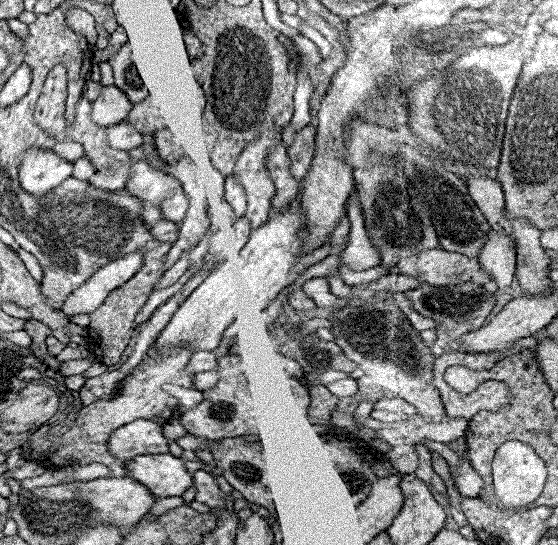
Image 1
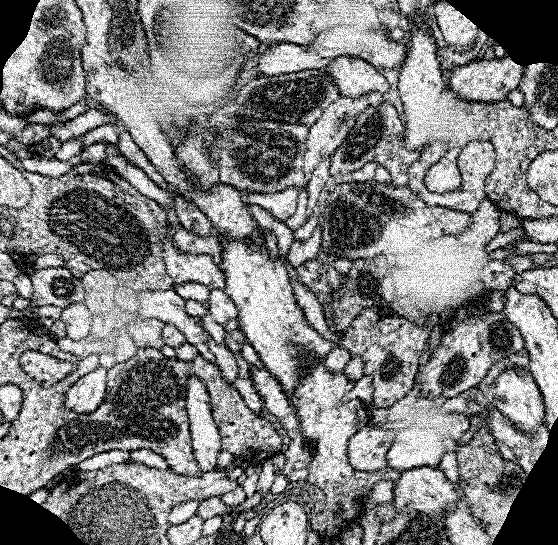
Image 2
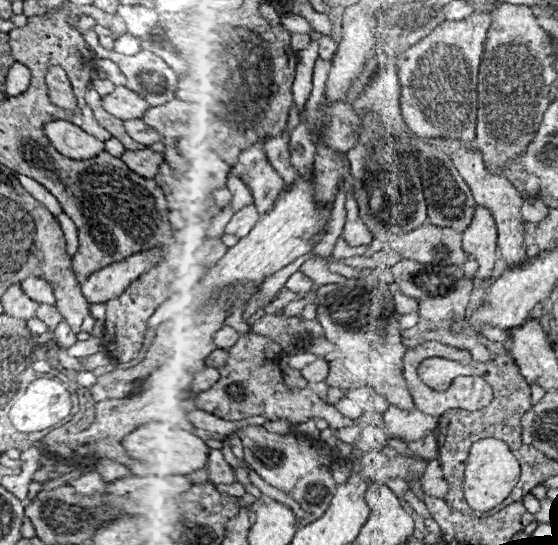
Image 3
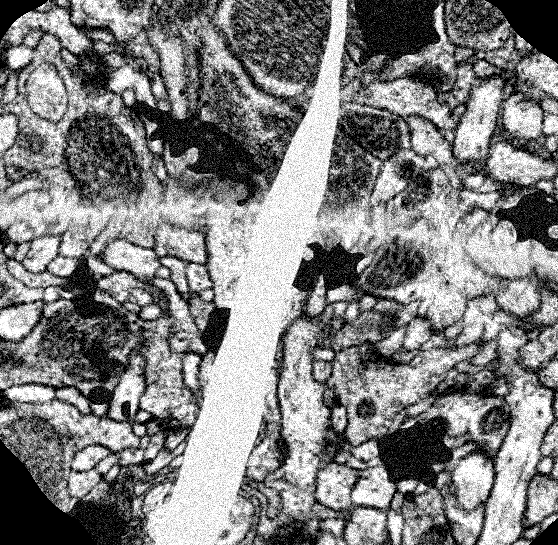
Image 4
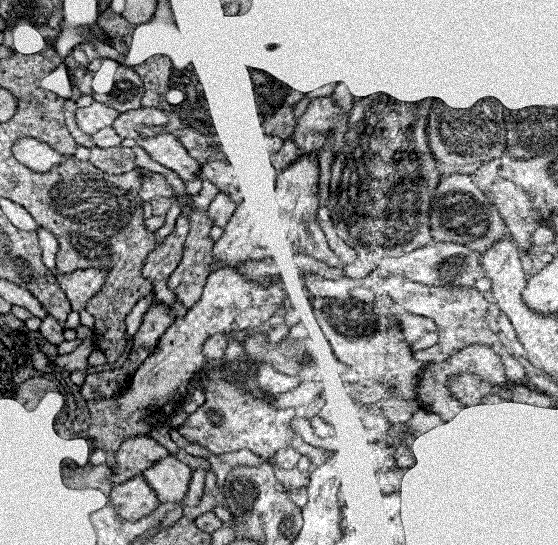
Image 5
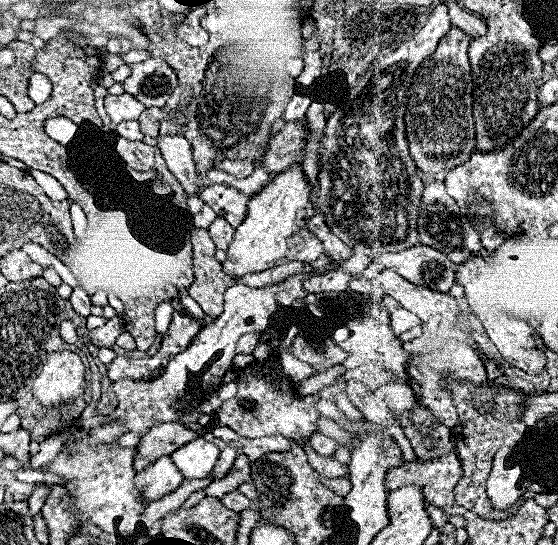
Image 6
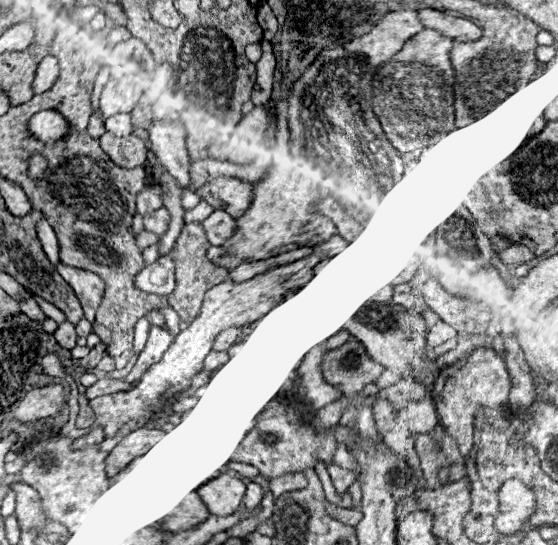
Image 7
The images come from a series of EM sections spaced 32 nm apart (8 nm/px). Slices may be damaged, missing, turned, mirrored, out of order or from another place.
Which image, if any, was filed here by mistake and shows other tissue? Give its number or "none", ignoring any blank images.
none

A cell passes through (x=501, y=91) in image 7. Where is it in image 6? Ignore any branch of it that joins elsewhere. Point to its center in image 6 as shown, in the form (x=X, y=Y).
(x=506, y=62)

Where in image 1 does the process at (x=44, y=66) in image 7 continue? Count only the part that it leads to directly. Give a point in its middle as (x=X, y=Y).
(x=19, y=82)

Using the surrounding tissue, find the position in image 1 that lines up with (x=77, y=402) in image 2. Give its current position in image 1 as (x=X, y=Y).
(x=26, y=166)

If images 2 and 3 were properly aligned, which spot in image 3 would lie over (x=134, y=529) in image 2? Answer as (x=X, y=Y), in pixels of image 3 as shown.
(x=0, y=257)

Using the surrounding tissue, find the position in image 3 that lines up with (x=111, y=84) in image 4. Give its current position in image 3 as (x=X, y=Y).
(x=289, y=21)

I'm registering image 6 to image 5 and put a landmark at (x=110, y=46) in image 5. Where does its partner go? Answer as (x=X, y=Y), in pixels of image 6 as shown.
(x=147, y=37)

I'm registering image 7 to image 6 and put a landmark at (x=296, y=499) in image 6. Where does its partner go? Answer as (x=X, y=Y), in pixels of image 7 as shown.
(x=312, y=533)

